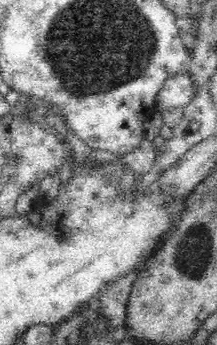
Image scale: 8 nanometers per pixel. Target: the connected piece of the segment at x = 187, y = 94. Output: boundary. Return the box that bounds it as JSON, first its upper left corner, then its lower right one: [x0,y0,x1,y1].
[156,72,196,111]

